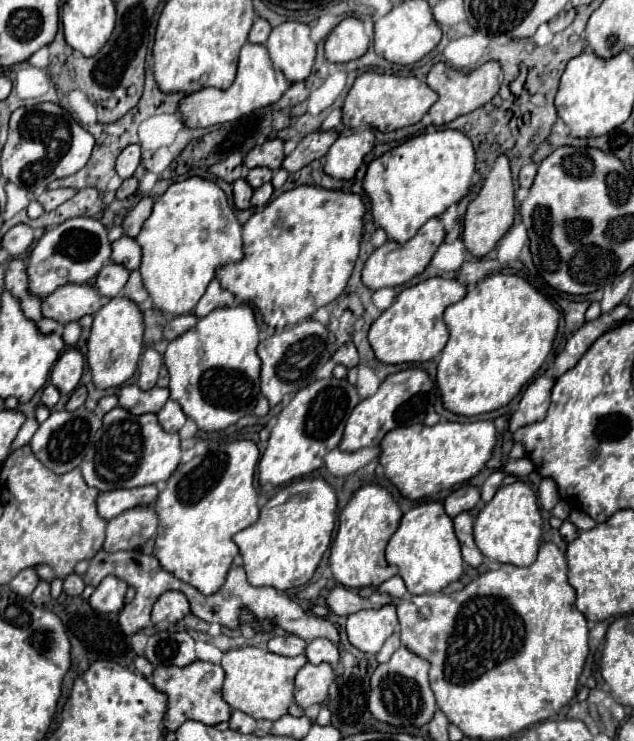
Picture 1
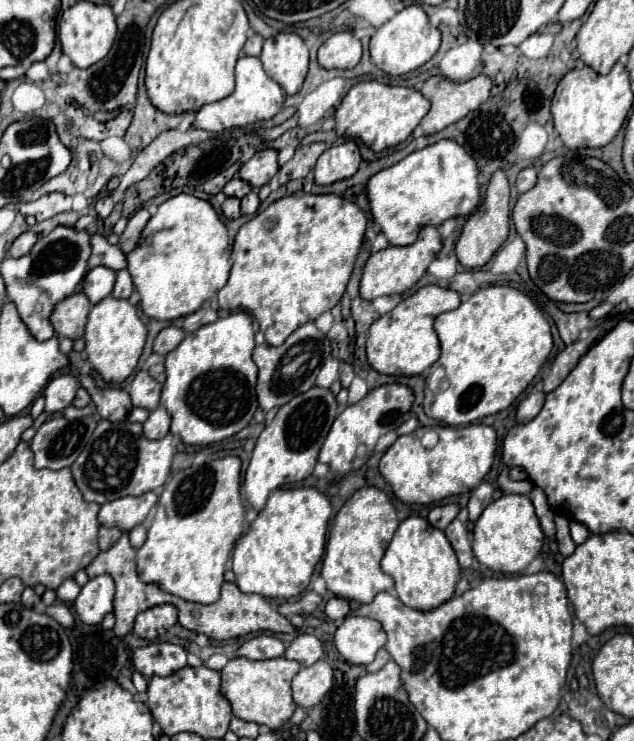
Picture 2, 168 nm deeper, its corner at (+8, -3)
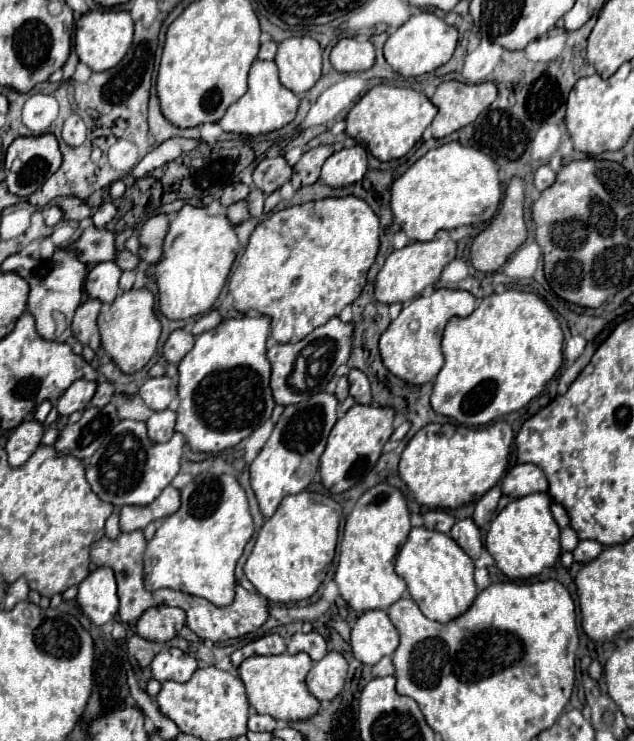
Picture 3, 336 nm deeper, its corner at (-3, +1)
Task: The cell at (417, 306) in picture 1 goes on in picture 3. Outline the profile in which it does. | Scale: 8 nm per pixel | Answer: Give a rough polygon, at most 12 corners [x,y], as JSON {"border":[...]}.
{"border":[[470,291],[416,297],[380,337],[388,371],[412,385],[444,365],[452,315],[476,309]]}

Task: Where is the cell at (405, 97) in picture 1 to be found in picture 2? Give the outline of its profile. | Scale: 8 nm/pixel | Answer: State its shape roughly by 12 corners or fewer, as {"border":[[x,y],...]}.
{"border":[[361,81],[335,131],[375,153],[403,143],[429,111],[409,87]]}

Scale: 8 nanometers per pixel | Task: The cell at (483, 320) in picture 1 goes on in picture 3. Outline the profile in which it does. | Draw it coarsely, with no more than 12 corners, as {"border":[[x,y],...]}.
{"border":[[484,297],[444,329],[432,409],[486,425],[562,365],[554,311]]}

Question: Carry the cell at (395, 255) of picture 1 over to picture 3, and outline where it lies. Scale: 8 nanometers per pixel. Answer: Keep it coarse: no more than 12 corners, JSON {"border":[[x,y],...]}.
{"border":[[448,231],[392,251],[376,275],[380,303],[406,303],[456,257]]}

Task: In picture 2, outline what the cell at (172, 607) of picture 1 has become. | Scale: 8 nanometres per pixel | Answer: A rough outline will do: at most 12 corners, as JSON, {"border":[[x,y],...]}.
{"border":[[173,605],[137,615],[133,633],[153,641],[177,623]]}

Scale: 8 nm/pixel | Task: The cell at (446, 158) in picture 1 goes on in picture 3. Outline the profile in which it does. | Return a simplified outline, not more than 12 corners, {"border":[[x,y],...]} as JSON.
{"border":[[458,141],[422,155],[390,187],[412,241],[486,223],[496,163]]}

